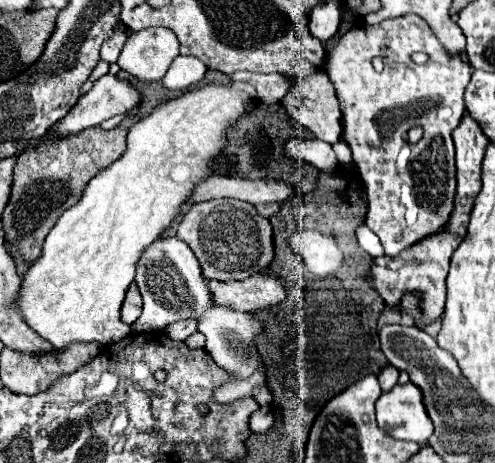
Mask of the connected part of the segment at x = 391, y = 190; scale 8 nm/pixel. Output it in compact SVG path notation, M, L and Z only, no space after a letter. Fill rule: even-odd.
M406 14L382 20L376 26L360 24L346 32L340 42L328 50L326 72L340 100L344 116L344 140L352 150L360 178L366 186L366 224L380 238L386 256L398 256L402 250L412 248L420 240L442 232L452 216L456 196L454 142L450 134L466 112L464 90L470 82L472 68L466 66L460 56L450 58L420 16ZM418 52L428 56L424 64L416 64L412 60L412 54ZM414 126L422 126L424 136L420 142L410 144L406 134Z

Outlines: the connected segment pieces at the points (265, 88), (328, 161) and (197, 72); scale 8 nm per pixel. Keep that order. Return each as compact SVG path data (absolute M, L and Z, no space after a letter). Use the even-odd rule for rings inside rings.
M238 72L232 78L250 82L256 88L256 92L258 92L258 100L262 100L266 104L280 102L286 96L286 92L290 90L290 80L286 80L282 74L270 74L268 78L262 78L262 74Z
M298 138L288 140L286 154L292 158L306 160L324 172L332 172L332 168L338 168L338 160L334 156L332 146L328 142L322 142L316 138L312 138L312 140L298 140Z
M176 56L170 64L166 76L162 78L164 88L168 90L190 90L206 74L206 66L194 56Z

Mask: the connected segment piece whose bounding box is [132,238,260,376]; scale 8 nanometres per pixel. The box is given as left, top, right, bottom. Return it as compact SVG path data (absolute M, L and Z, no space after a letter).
M156 238L136 262L136 284L144 298L144 310L132 324L134 332L164 330L180 318L194 316L200 320L198 332L206 336L206 350L216 364L238 376L250 376L256 370L260 354L254 350L254 338L260 330L260 322L248 312L236 312L232 308L212 304L208 282L202 278L198 260L186 242L178 238Z

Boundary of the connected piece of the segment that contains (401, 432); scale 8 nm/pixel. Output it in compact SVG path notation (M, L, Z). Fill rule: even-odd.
M412 382L396 384L378 398L376 420L388 436L412 440L420 446L434 434L434 424L424 406L424 394Z

